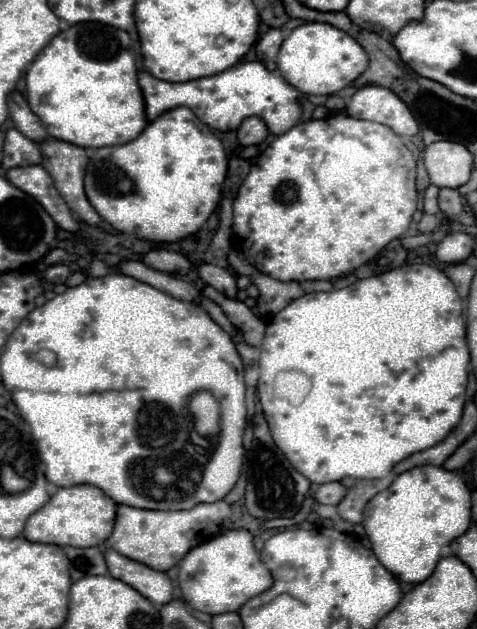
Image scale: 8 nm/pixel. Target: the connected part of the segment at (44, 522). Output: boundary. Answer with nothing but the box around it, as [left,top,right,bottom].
[24,486,116,548]

